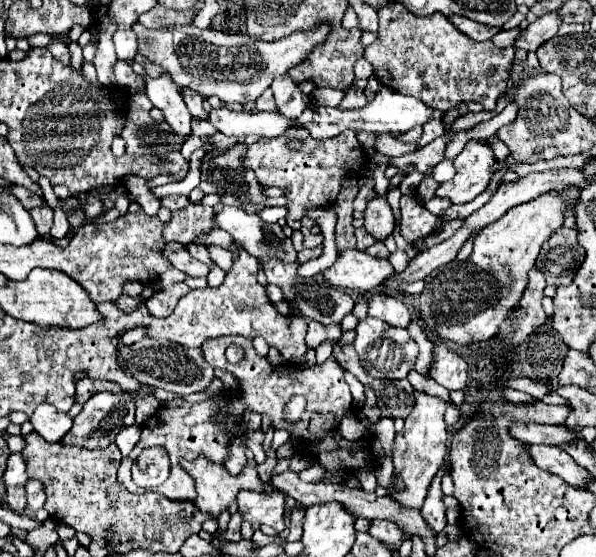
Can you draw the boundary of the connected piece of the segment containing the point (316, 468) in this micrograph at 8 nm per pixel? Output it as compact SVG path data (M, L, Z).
M313 465L307 470L302 471L298 474L301 480L308 483L316 483L321 481L324 478L324 468L320 467L320 465Z

